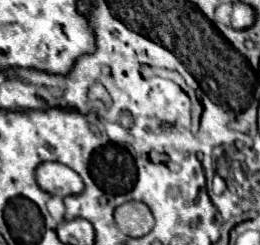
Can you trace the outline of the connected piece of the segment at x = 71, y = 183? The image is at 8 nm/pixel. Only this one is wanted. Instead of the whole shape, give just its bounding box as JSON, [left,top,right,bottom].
[36,162,84,198]

